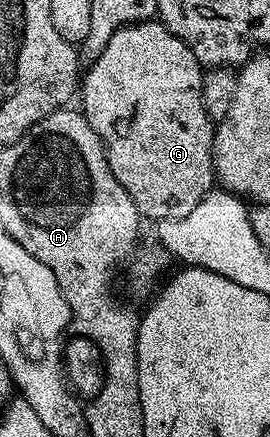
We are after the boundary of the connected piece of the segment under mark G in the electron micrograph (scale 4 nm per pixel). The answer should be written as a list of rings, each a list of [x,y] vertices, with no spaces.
[[[152,19],[149,21],[139,21],[136,25],[125,25],[123,28],[119,29],[111,39],[109,43],[105,43],[105,49],[101,51],[101,55],[97,55],[97,59],[93,62],[90,62],[86,66],[85,72],[81,77],[81,97],[83,93],[83,106],[81,106],[81,112],[84,117],[87,118],[87,122],[93,127],[93,131],[100,139],[103,140],[103,150],[107,153],[107,162],[109,167],[113,171],[113,175],[117,179],[117,183],[121,183],[121,187],[125,187],[125,191],[129,191],[129,199],[133,199],[133,203],[139,208],[140,214],[144,218],[152,217],[155,223],[161,221],[168,221],[169,219],[185,219],[185,215],[189,215],[189,211],[193,211],[193,207],[197,207],[197,203],[201,203],[201,199],[205,199],[207,193],[212,192],[213,186],[216,184],[215,180],[215,169],[210,165],[211,164],[211,152],[213,151],[213,139],[215,138],[215,127],[216,122],[213,122],[209,119],[209,115],[205,111],[205,103],[201,103],[201,79],[205,72],[204,66],[199,64],[197,55],[193,55],[193,51],[188,45],[183,42],[181,39],[177,39],[177,35],[173,35],[173,31],[169,31],[163,22],[158,19]]]

